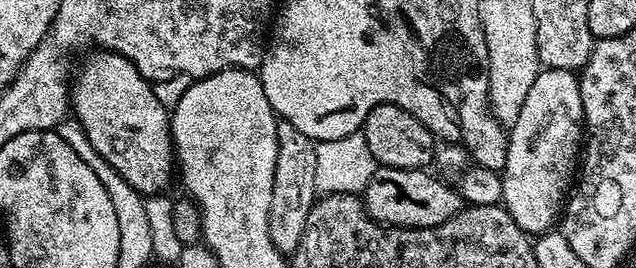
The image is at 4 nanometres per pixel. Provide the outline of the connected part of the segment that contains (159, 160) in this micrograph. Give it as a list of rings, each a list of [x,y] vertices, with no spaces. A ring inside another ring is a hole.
[[[112,51],[94,53],[70,88],[73,117],[83,126],[95,151],[128,184],[142,195],[159,195],[171,178],[173,181],[176,168],[169,111],[158,100],[151,81],[141,76],[132,61]]]

